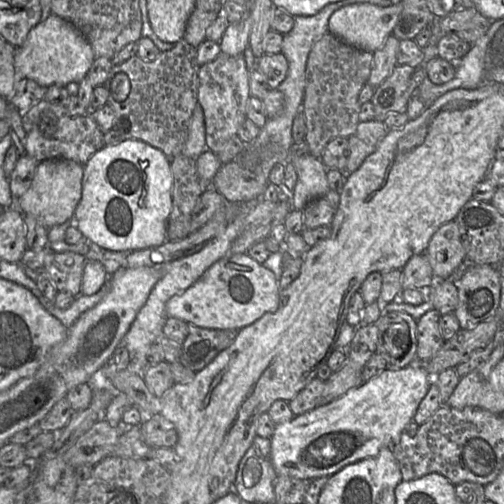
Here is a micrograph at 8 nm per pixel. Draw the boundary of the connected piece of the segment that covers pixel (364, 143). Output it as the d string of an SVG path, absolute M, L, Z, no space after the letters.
M374 119L359 122L356 131L348 137L349 155L345 171L349 174L356 171L364 160L377 149L388 131L383 121Z

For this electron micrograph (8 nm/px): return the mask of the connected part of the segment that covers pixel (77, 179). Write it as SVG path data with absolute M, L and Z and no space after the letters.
M49 159L42 161L36 167L32 183L29 189L16 201L12 203L10 208L19 210L23 216L32 215L36 220L46 228L60 225L74 217L74 211L80 201L82 194L82 178L84 166L68 159Z

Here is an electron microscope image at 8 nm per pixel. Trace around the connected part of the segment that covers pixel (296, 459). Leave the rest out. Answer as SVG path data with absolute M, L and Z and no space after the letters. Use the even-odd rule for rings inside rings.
M420 366L386 369L334 401L276 424L270 438L270 459L277 476L330 477L351 463L374 457L383 447L392 447L407 424L413 421L432 381Z

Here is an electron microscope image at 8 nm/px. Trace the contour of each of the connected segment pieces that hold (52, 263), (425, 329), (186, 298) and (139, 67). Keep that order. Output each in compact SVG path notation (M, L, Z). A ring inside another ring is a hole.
M51 252L47 255L44 270L58 291L71 294L81 293L81 280L85 257L74 252Z
M435 309L417 320L417 358L430 359L445 343L440 329L441 314Z
M247 253L227 255L214 263L192 286L172 296L166 303L167 318L179 318L187 324L207 329L240 330L266 313L274 313L279 307L280 288L274 273L251 258Z
M181 40L156 60L145 62L137 55L113 66L105 86L107 104L115 115L114 128L124 139L140 140L159 149L167 157L181 154L186 143L190 120L198 104L197 48Z

